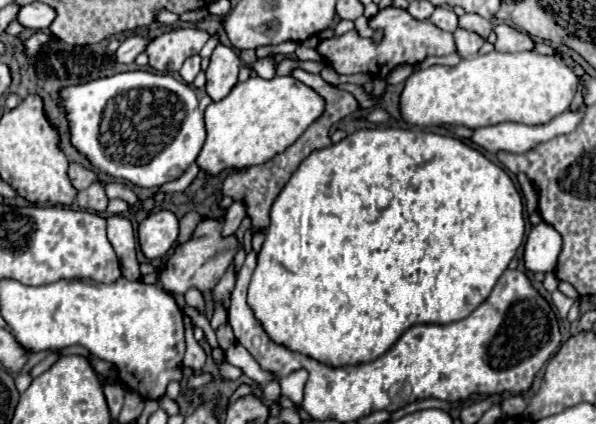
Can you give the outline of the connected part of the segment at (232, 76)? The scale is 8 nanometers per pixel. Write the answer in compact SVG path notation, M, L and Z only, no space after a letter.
M214 47L210 65L206 69L206 93L212 97L212 101L220 101L232 91L232 87L238 83L240 65L242 61L232 47Z

